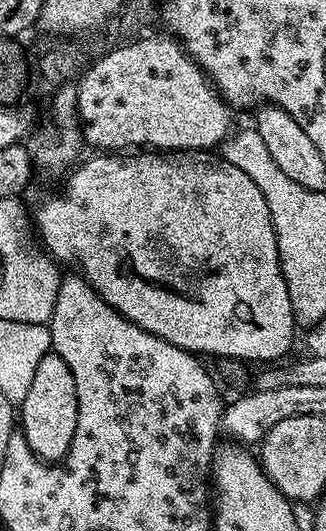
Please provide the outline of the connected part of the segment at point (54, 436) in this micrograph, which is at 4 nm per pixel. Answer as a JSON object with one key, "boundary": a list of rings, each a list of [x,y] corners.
{"boundary":[[[55,350],[44,355],[42,362],[38,362],[38,370],[34,370],[26,398],[18,405],[18,424],[26,442],[34,455],[45,462],[60,462],[67,457],[78,426],[76,374],[73,365],[64,360],[67,359]]]}

